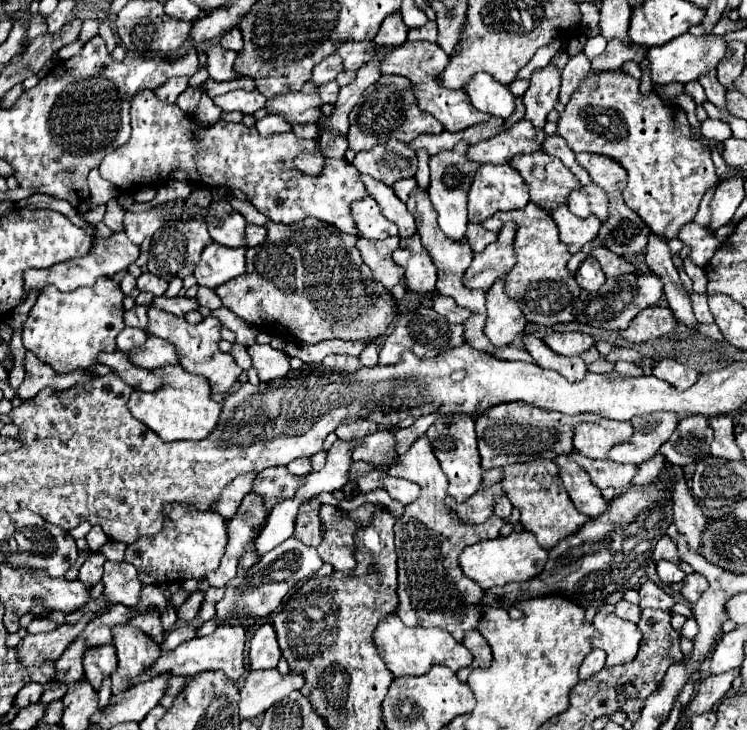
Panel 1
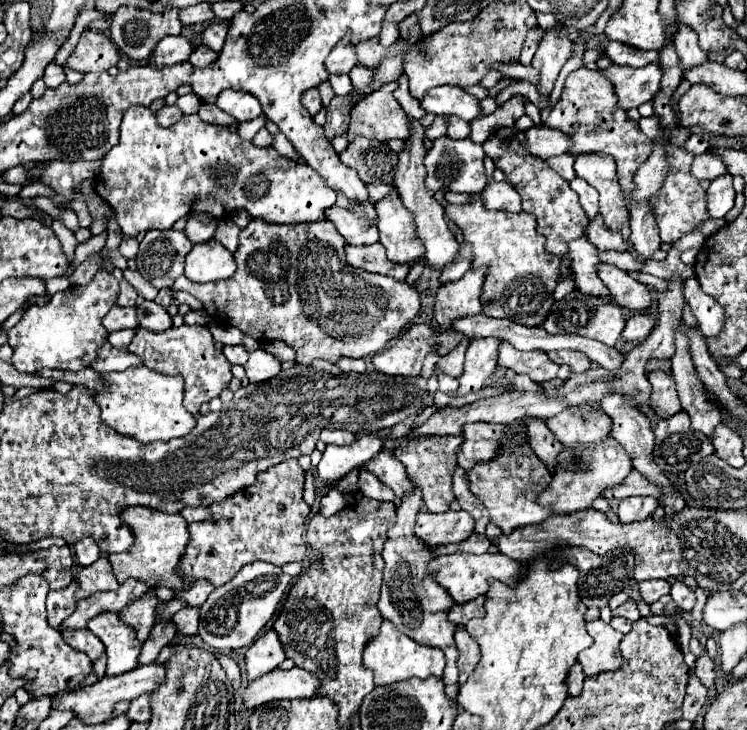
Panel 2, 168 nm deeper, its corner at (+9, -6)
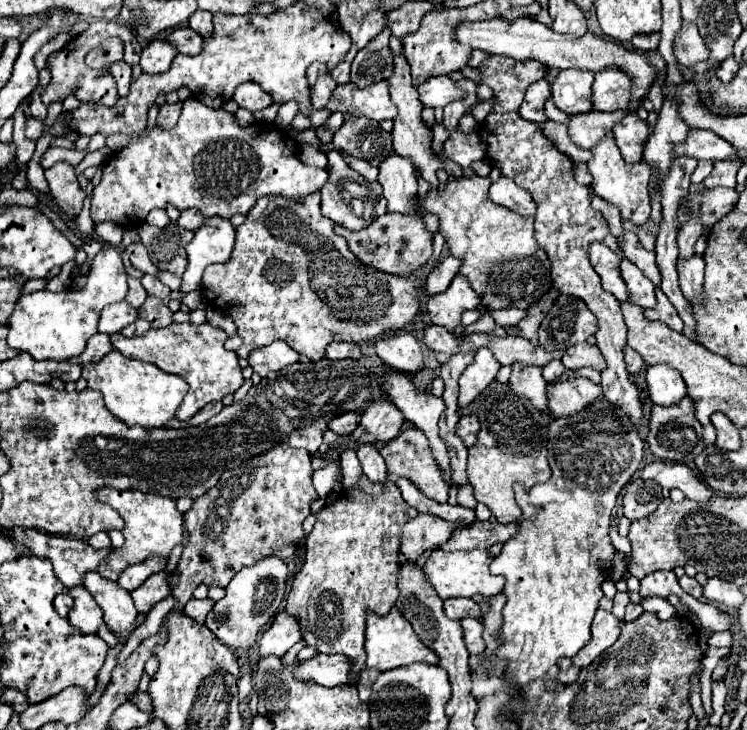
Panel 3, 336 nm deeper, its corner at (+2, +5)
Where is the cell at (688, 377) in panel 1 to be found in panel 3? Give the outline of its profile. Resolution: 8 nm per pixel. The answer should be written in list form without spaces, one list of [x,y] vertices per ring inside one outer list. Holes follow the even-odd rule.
[[[665,364],[649,366],[647,368],[647,388],[649,388],[649,398],[653,404],[661,406],[671,406],[685,396],[685,384],[679,372],[673,368],[667,368]]]

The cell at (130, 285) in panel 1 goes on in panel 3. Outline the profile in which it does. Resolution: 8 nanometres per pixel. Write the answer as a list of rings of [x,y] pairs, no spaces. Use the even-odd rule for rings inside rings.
[[[129,276],[129,292],[127,292],[125,300],[127,300],[133,308],[139,308],[139,306],[145,302],[145,298],[147,298],[147,292],[145,292],[141,280]]]

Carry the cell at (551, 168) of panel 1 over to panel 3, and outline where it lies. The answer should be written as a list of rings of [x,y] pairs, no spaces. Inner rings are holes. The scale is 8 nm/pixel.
[[[489,56],[477,70],[481,72],[481,84],[493,88],[493,108],[483,120],[483,124],[479,124],[477,128],[477,134],[487,144],[485,162],[493,168],[499,168],[501,176],[513,178],[517,186],[525,188],[533,196],[537,204],[535,240],[551,260],[553,286],[563,294],[581,298],[587,304],[587,308],[595,314],[597,346],[607,360],[607,368],[601,372],[603,394],[609,402],[619,404],[621,410],[629,416],[629,420],[635,426],[639,426],[643,418],[639,392],[637,386],[631,382],[623,362],[627,326],[621,316],[619,300],[601,288],[601,280],[589,262],[589,246],[595,240],[603,240],[609,234],[607,220],[603,220],[603,216],[599,216],[599,212],[591,208],[591,188],[575,182],[571,158],[559,152],[555,144],[543,136],[537,124],[523,120],[519,116],[519,104],[523,102],[525,90],[533,82],[541,80],[547,68],[537,60],[517,62],[507,56]]]

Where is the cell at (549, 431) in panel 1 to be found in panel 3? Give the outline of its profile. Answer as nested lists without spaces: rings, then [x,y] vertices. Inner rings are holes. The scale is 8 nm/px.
[[[461,416],[455,434],[463,440],[463,444],[469,448],[475,444],[477,440],[477,432],[479,432],[479,420],[477,416]]]

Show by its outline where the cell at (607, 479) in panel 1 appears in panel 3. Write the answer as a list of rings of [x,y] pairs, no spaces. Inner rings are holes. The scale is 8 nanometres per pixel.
[[[651,462],[641,470],[643,480],[655,480],[663,488],[679,488],[687,498],[697,502],[707,502],[715,496],[711,488],[707,488],[697,474],[687,468],[685,464],[673,464],[673,462]]]

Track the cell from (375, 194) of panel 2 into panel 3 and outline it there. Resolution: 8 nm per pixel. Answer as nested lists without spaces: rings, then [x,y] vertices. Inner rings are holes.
[[[341,152],[341,156],[343,156],[343,160],[347,162],[347,166],[351,166],[353,170],[357,170],[363,178],[367,178],[369,182],[375,182],[375,180],[377,180],[377,168],[371,166],[371,164],[367,164],[367,160],[353,158],[353,156],[345,154],[345,152]]]

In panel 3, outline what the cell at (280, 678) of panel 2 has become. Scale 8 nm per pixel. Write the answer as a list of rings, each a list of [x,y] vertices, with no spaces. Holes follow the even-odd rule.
[[[319,654],[311,660],[301,662],[295,676],[299,680],[315,680],[321,686],[339,686],[347,684],[351,672],[351,660],[341,654]]]

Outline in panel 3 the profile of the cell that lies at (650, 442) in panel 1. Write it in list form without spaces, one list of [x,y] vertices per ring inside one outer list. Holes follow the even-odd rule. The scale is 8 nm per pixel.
[[[599,396],[595,404],[589,404],[575,416],[555,418],[547,426],[547,436],[547,458],[553,474],[549,482],[537,484],[531,490],[515,484],[515,500],[523,510],[519,532],[503,544],[499,556],[491,562],[491,572],[505,578],[503,592],[507,596],[497,656],[509,660],[507,680],[519,686],[537,678],[557,678],[557,660],[561,656],[575,656],[575,652],[589,642],[589,628],[595,610],[599,608],[599,600],[603,598],[601,584],[607,580],[611,558],[615,554],[609,538],[611,510],[617,502],[617,494],[633,478],[643,460],[643,440],[639,438],[637,428],[631,428],[631,420],[627,420],[627,416],[615,416],[611,402],[605,396]]]

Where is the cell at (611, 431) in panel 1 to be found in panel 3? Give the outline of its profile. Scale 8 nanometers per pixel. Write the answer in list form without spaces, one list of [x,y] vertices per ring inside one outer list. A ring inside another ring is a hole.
[[[569,374],[565,380],[547,384],[547,414],[553,418],[579,412],[601,396],[601,388],[589,378]]]

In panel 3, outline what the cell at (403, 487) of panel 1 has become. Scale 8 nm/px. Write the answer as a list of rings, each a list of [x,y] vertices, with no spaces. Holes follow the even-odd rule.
[[[361,444],[357,448],[357,456],[359,462],[363,466],[363,474],[371,480],[371,482],[383,482],[387,480],[387,468],[385,468],[385,460],[383,456],[377,452],[377,448],[373,444]]]

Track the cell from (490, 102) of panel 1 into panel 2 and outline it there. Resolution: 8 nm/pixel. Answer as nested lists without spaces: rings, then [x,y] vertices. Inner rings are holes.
[[[452,85],[430,89],[420,101],[420,105],[424,111],[430,111],[436,115],[458,115],[464,121],[482,117],[480,99],[466,93],[462,87],[452,87]]]

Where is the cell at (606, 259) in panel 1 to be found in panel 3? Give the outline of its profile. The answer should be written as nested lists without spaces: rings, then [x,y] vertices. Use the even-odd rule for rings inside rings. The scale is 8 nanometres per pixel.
[[[627,258],[621,262],[621,276],[629,288],[629,302],[639,304],[641,308],[655,308],[655,286],[651,280],[645,278],[645,274]]]

